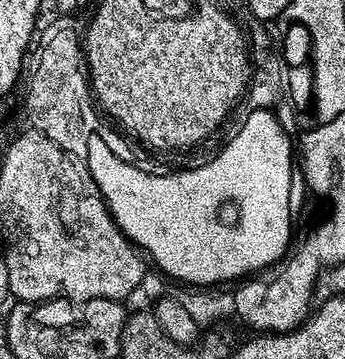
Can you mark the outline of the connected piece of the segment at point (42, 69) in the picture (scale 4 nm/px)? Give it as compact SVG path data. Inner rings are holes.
M63 18L58 20L58 24L50 24L39 31L40 43L36 46L36 59L32 62L28 87L24 90L27 125L42 132L42 136L54 140L54 144L69 152L87 152L90 148L90 136L102 137L102 141L109 146L110 152L114 152L114 156L118 156L118 160L131 162L134 155L128 147L129 139L117 133L107 121L100 122L101 115L94 105L88 77L82 34L81 31L76 31L74 23L72 18Z

